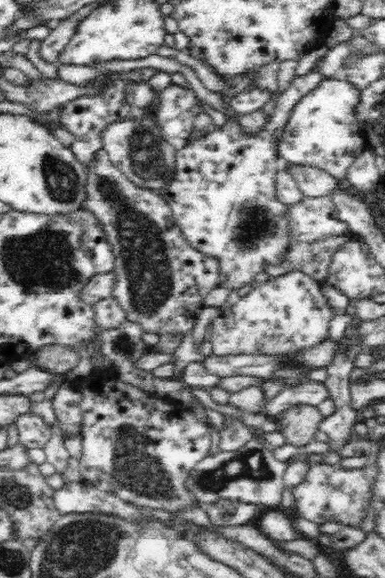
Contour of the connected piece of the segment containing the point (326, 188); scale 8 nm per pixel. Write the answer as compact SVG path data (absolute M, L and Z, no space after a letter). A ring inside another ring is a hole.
M296 164L289 172L296 179L301 193L307 197L330 195L338 188L339 178L323 169Z

